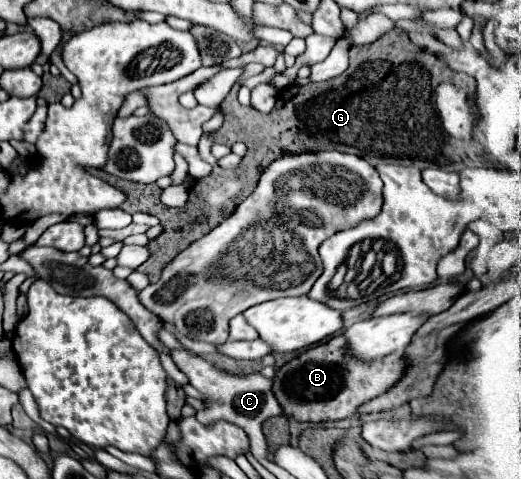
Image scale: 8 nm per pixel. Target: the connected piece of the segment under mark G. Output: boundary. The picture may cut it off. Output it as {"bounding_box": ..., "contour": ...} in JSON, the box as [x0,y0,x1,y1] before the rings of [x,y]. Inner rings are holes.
{"bounding_box":[96,29,452,283],"contour":[[[392,29],[372,45],[352,45],[350,67],[342,75],[322,83],[308,83],[302,87],[292,85],[282,91],[278,95],[276,107],[268,115],[240,105],[236,99],[238,85],[234,85],[220,105],[224,111],[224,125],[216,131],[216,143],[244,141],[248,145],[248,153],[242,159],[240,169],[214,169],[208,177],[196,181],[190,187],[188,203],[182,208],[162,205],[162,189],[156,183],[122,181],[118,177],[110,177],[104,171],[96,171],[100,179],[128,195],[120,209],[131,215],[142,212],[160,217],[164,233],[150,241],[150,259],[142,263],[138,271],[146,273],[150,283],[158,281],[168,261],[194,243],[194,239],[200,239],[218,223],[222,223],[242,201],[238,195],[242,195],[250,183],[258,181],[262,171],[272,161],[288,151],[318,153],[336,149],[360,157],[362,153],[366,153],[366,157],[388,157],[398,165],[414,165],[418,169],[444,167],[452,159],[448,149],[450,137],[442,127],[442,119],[434,103],[434,89],[444,81],[442,71],[444,65],[434,55],[418,51],[410,45],[404,29]],[[198,215],[206,215],[208,219],[194,225]]]}

